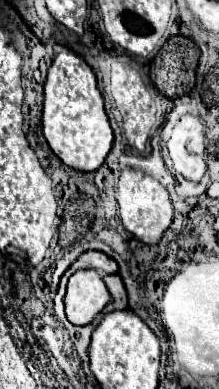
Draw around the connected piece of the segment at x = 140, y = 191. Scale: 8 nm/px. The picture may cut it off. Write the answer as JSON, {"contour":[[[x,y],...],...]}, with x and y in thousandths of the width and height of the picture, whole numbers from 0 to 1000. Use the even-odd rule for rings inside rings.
{"contour":[[[571,434],[553,445],[543,476],[534,476],[534,522],[543,522],[543,558],[553,558],[562,584],[671,630],[717,625],[735,604],[753,599],[753,589],[781,578],[790,527],[781,527],[763,486],[653,440]]]}

